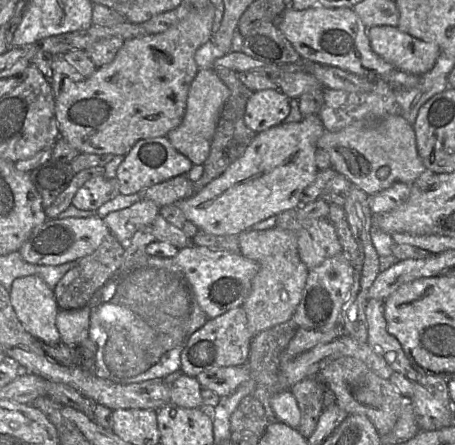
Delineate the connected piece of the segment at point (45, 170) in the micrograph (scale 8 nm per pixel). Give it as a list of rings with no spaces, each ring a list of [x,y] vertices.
[[[52,159],[30,172],[31,181],[42,197],[44,210],[68,187],[75,174],[70,163]]]

